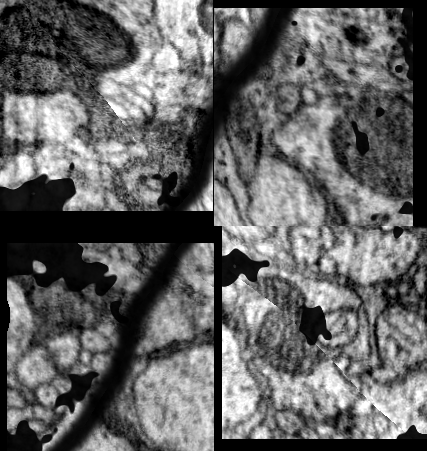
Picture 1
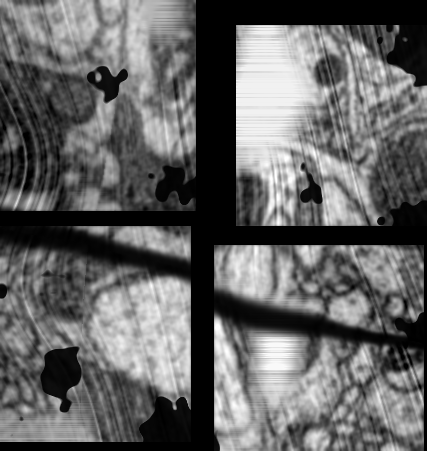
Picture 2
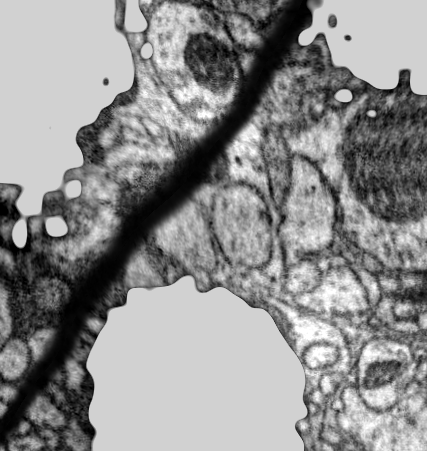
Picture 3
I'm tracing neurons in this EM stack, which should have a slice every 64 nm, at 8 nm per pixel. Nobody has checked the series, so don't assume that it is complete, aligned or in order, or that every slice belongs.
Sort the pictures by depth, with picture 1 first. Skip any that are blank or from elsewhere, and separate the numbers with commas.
1, 3, 2

